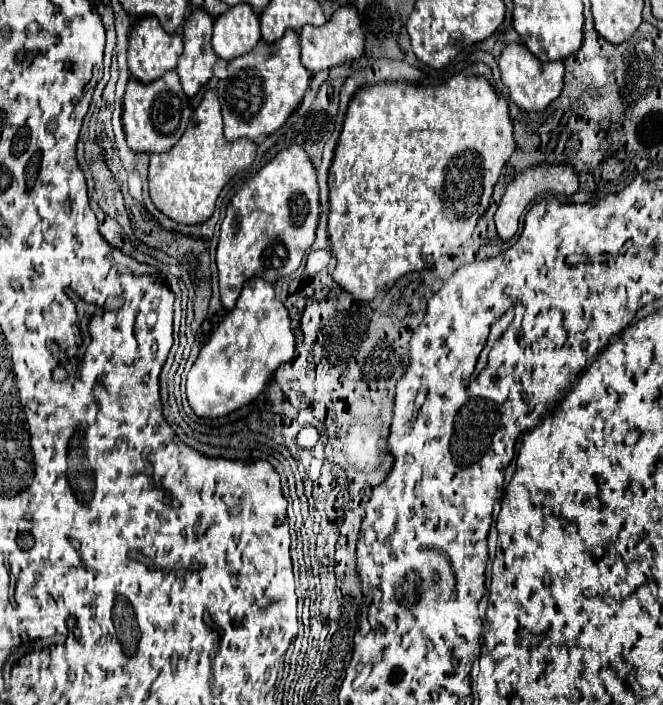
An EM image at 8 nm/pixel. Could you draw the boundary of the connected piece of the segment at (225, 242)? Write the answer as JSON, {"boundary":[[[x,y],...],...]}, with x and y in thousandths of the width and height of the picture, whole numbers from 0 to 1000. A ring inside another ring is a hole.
{"boundary":[[[439,206],[421,214],[385,251],[379,251],[342,291],[327,348],[330,410],[333,410],[333,430],[339,433],[339,438],[348,441],[354,435],[363,407],[376,393],[397,393],[397,399],[415,401],[424,393],[442,387],[454,376],[460,356],[475,342],[478,308],[481,308],[481,260],[475,237],[469,234],[463,217],[451,206]]]}

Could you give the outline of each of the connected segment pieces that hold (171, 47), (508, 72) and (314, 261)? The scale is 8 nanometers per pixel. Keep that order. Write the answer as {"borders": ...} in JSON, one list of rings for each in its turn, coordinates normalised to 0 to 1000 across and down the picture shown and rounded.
{"borders":[[[[231,21],[216,24],[195,50],[195,81],[192,81],[195,101],[213,118],[228,118],[237,109],[243,109],[249,101],[261,101],[267,95],[273,75],[276,75],[276,55],[270,50],[249,47],[243,33]]],[[[786,61],[765,64],[753,78],[756,115],[765,121],[771,140],[792,157],[819,157],[849,126],[849,89],[819,89]]],[[[472,356],[472,359],[466,359],[463,373],[460,373],[460,384],[466,390],[475,390],[475,387],[487,384],[496,376],[496,367],[499,367],[496,356]]]]}

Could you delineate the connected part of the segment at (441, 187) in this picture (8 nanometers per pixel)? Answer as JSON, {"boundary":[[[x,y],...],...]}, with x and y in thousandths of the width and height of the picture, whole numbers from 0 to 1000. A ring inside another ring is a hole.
{"boundary":[[[713,89],[695,104],[683,106],[674,118],[659,121],[659,123],[638,123],[638,121],[620,121],[620,118],[572,118],[572,121],[557,121],[548,123],[535,132],[535,138],[526,146],[517,186],[505,211],[505,223],[496,240],[496,313],[493,313],[493,328],[496,328],[496,342],[499,342],[499,359],[505,365],[505,382],[502,382],[502,396],[526,413],[535,424],[541,427],[560,427],[569,421],[572,413],[590,410],[596,399],[614,387],[635,384],[653,370],[695,345],[701,345],[722,308],[735,299],[744,265],[756,248],[759,234],[768,228],[771,217],[777,214],[777,197],[774,197],[774,177],[768,169],[768,149],[762,138],[753,138],[747,123],[744,123],[744,106],[741,98],[732,89]]]}

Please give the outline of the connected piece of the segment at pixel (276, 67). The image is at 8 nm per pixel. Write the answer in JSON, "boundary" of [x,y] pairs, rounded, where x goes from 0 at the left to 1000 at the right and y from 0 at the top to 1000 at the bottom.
{"boundary":[[[433,44],[424,58],[394,58],[382,72],[342,89],[339,109],[330,112],[327,135],[336,157],[336,186],[351,197],[391,197],[415,189],[457,143],[469,104],[451,87],[451,52]]]}

